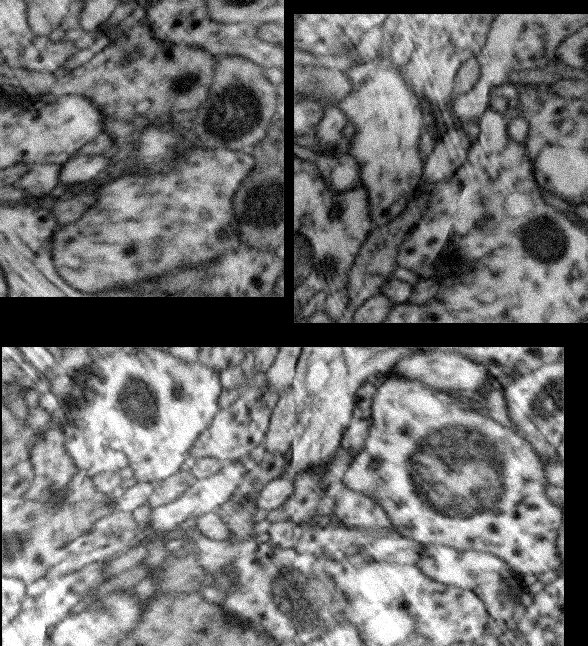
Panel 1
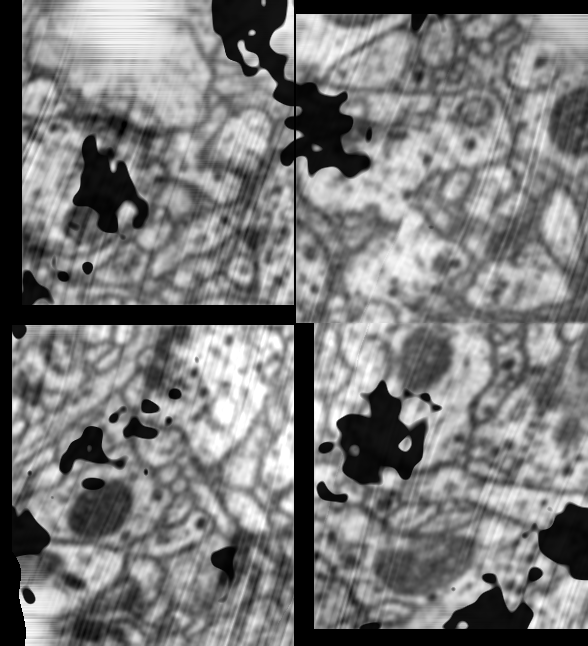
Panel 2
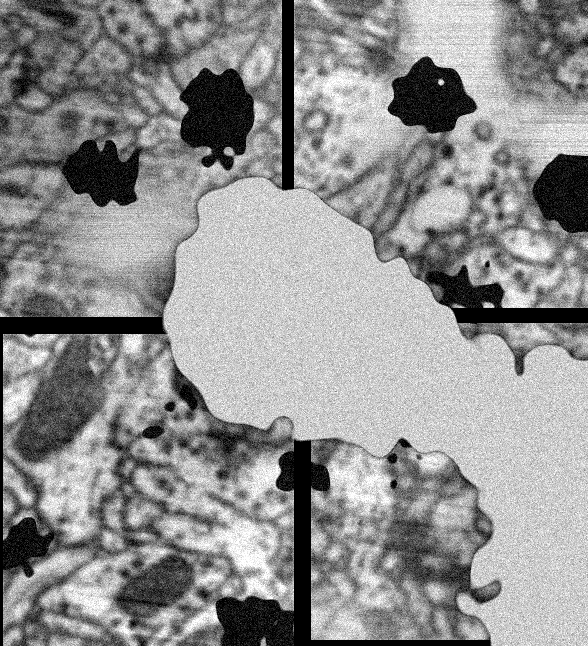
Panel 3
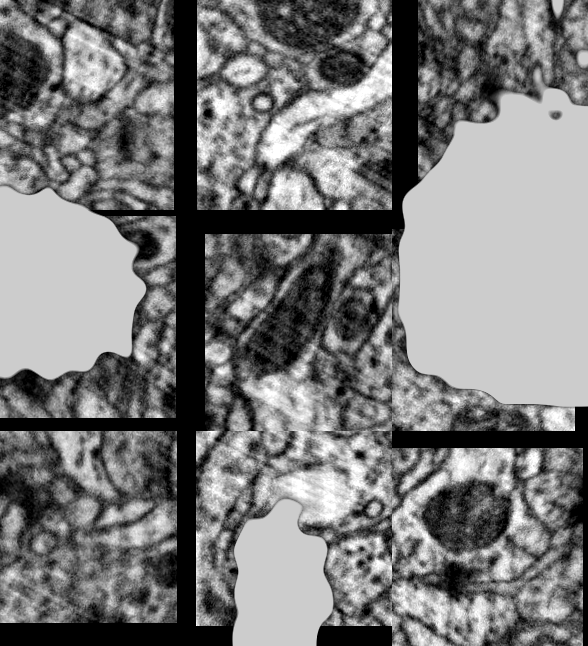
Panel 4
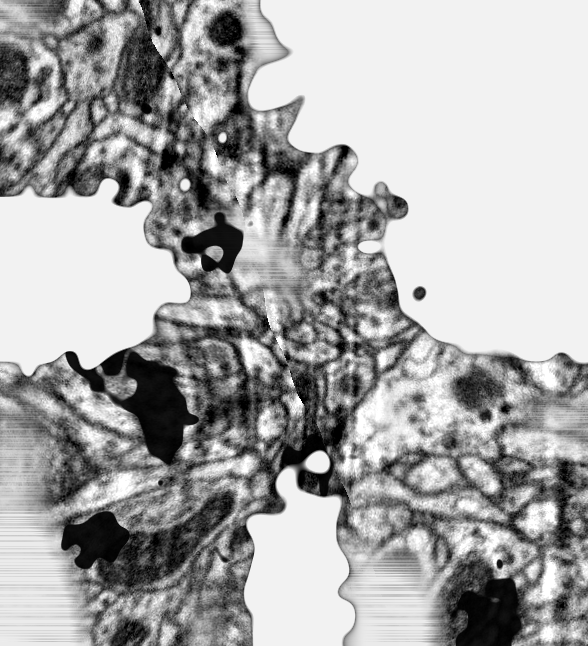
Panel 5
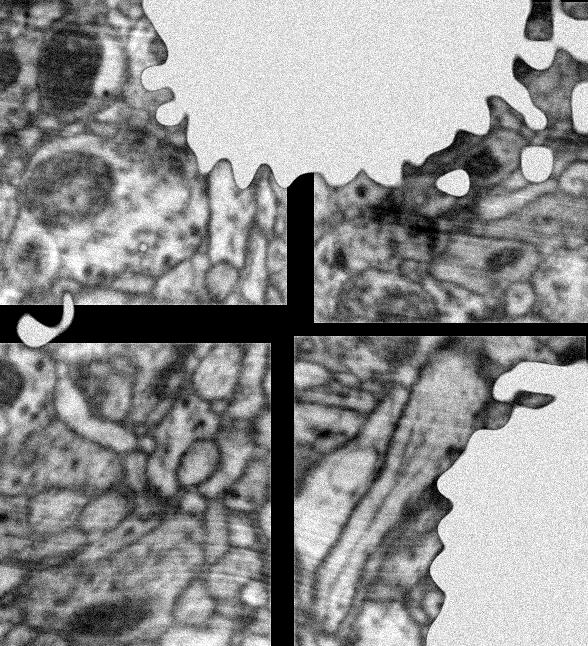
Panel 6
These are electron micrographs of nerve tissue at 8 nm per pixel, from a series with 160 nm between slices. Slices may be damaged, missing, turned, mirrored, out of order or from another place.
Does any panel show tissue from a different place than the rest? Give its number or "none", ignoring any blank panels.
none

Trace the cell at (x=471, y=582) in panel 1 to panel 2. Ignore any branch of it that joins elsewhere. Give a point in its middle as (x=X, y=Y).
(x=538, y=508)

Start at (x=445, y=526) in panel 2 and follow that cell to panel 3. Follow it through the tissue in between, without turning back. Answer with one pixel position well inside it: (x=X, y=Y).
(x=17, y=606)

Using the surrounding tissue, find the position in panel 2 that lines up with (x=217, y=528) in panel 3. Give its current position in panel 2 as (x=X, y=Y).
(x=556, y=498)

